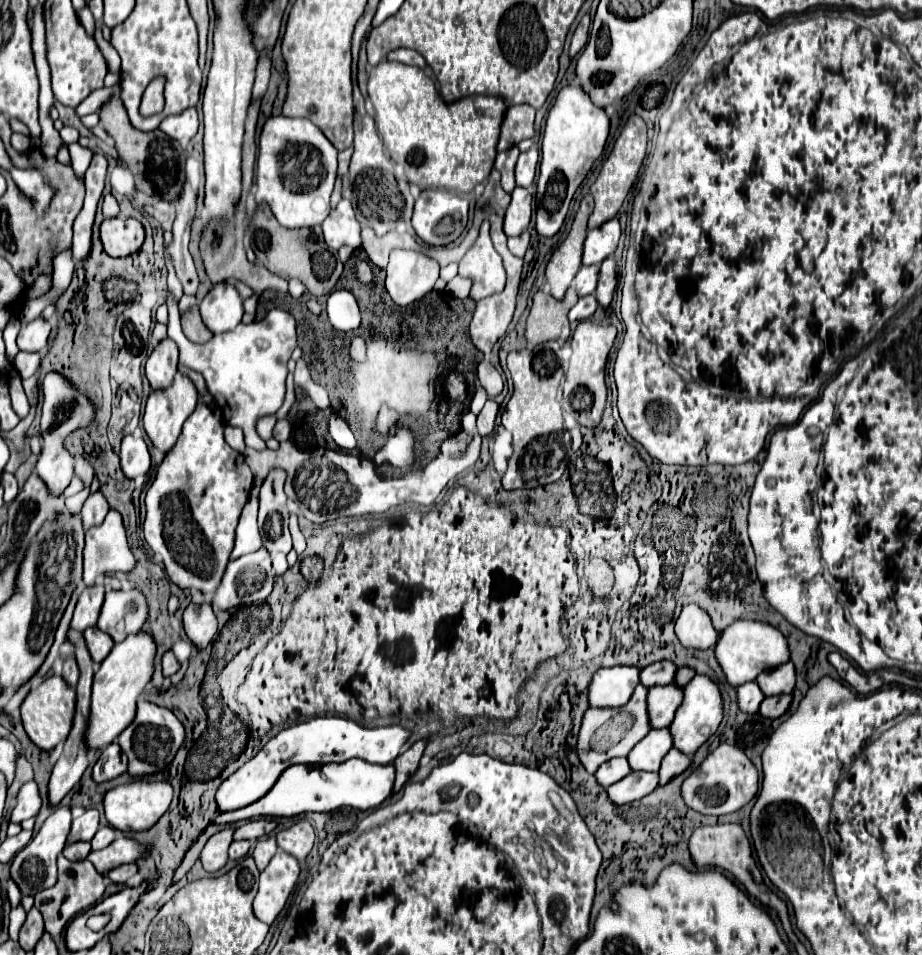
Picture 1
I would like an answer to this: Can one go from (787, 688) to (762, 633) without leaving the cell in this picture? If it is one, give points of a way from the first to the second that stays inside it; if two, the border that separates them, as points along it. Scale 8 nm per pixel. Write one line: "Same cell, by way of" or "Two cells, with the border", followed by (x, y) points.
Two cells, with the border (757, 681), (758, 677), (763, 672), (772, 670), (773, 668), (779, 667), (781, 664), (785, 664), (785, 662), (790, 661)

